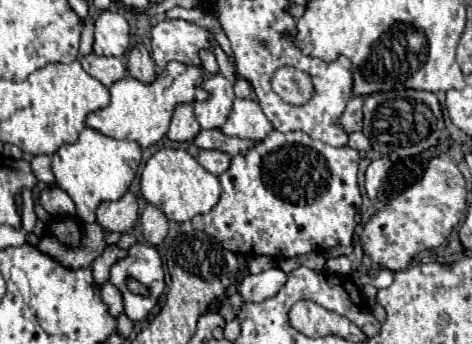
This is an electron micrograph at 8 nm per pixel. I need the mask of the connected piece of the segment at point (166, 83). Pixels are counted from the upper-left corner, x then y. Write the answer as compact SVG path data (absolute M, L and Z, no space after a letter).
M169 63L167 67L169 67L169 73L163 73L151 85L143 85L141 81L131 77L117 81L113 85L113 101L109 103L109 107L89 113L85 121L87 127L101 131L103 135L113 139L137 141L143 149L155 145L169 131L169 121L171 121L175 105L187 99L187 87L181 79L189 79L189 103L195 99L207 99L207 93L199 87L203 81L203 69L185 67L181 63Z

